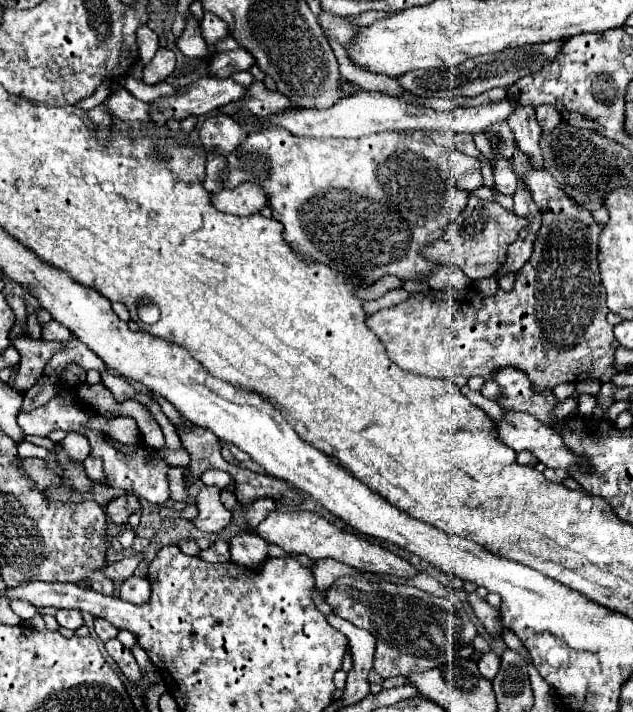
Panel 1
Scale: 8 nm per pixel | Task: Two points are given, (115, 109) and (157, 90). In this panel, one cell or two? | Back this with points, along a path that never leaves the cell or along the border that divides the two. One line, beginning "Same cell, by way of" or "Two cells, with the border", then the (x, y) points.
Two cells, with the border (124, 88), (126, 88), (126, 90), (128, 90), (128, 92), (130, 92), (132, 96), (138, 98), (138, 100), (142, 100), (142, 102), (151, 103)

